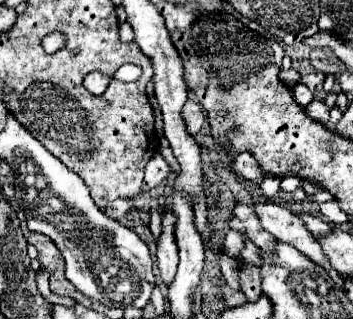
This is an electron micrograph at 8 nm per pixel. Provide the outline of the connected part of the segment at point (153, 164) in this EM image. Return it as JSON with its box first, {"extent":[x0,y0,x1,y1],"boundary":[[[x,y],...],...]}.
{"extent":[140,152,170,194],"boundary":[[[158,152],[158,154],[148,162],[148,166],[146,166],[146,178],[144,178],[144,186],[142,186],[142,192],[140,192],[140,194],[144,194],[144,192],[148,192],[150,188],[158,186],[168,174],[170,174],[170,166],[168,166],[168,162],[164,160],[164,156]]]}

